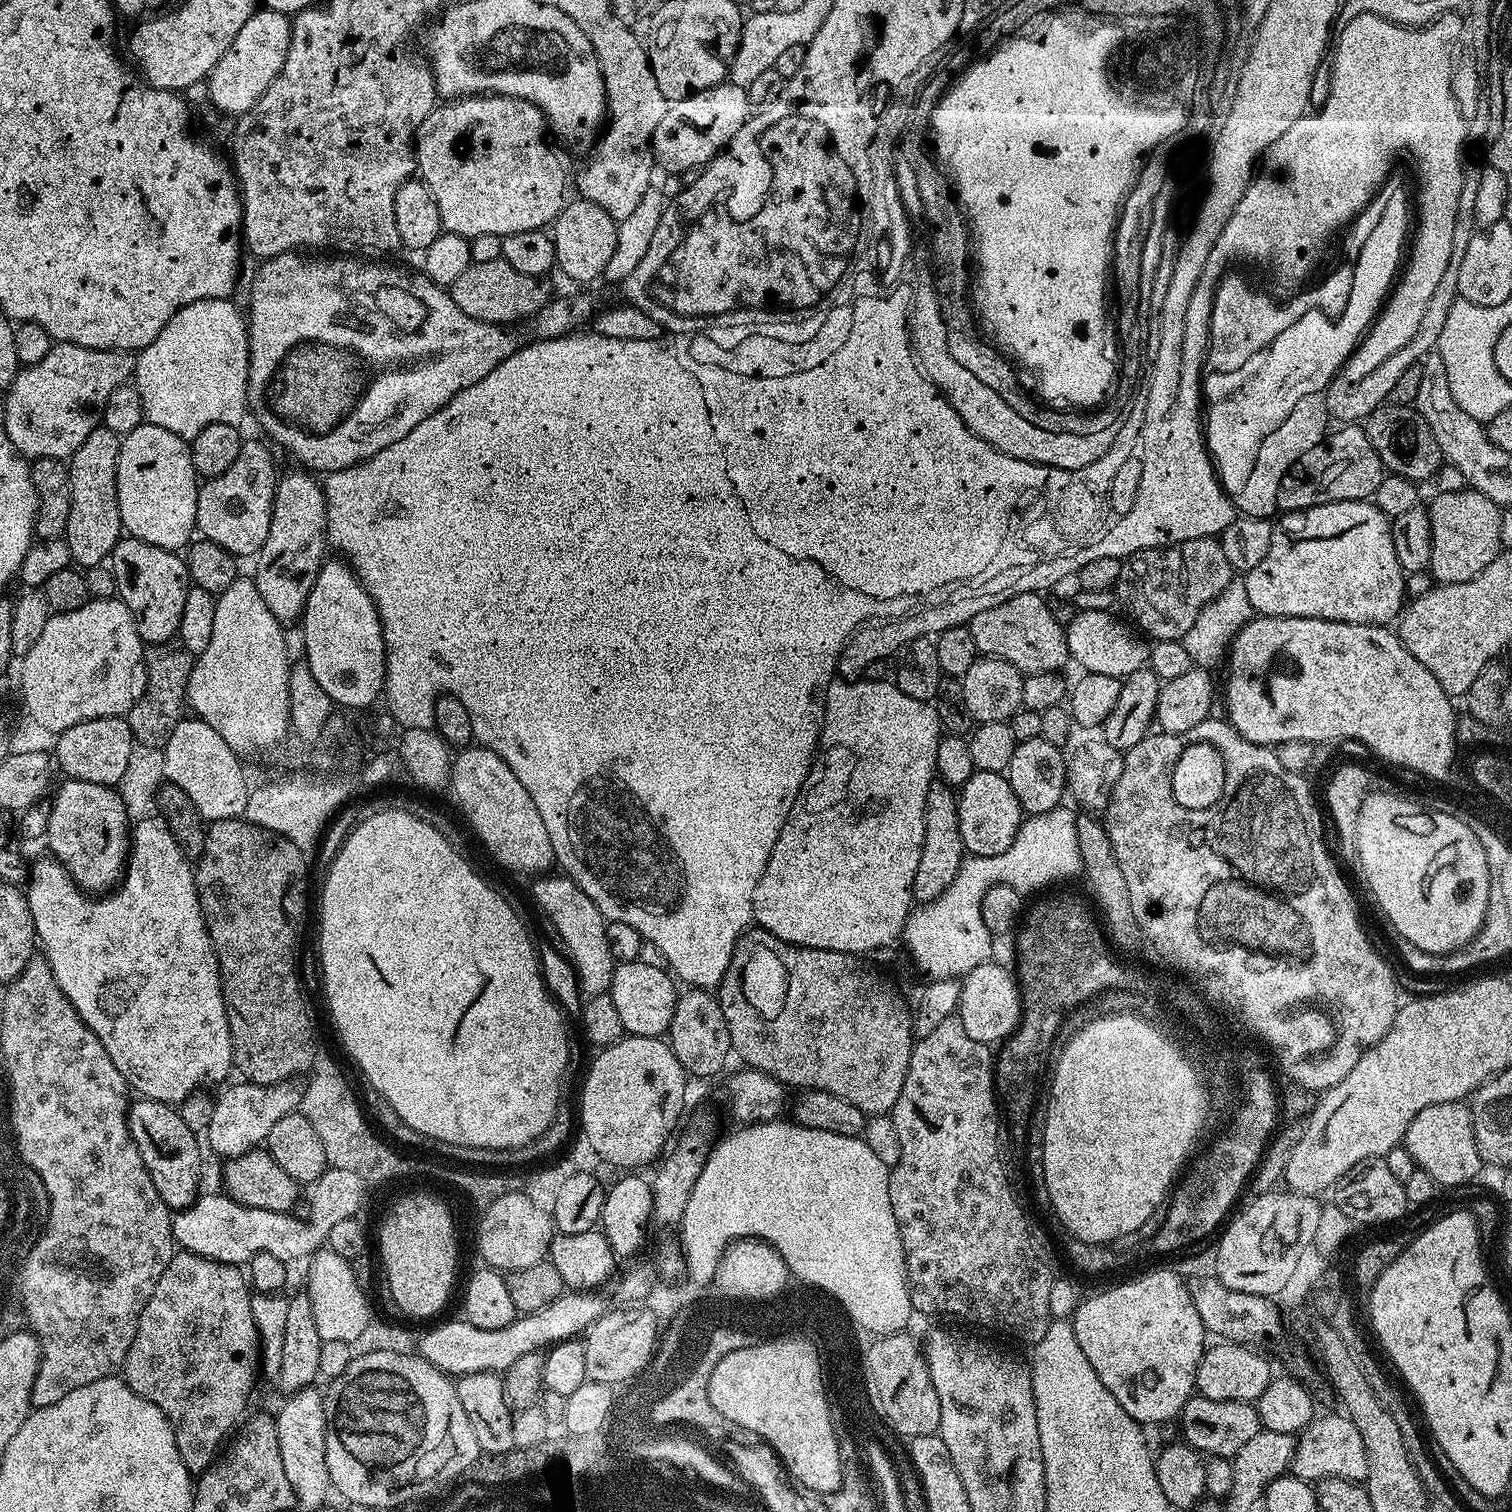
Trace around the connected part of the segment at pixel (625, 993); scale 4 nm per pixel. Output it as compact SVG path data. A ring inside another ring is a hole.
M640 959L631 960L625 964L617 964L610 995L627 1035L663 1037L674 1018L678 984L664 968L646 966L646 962Z

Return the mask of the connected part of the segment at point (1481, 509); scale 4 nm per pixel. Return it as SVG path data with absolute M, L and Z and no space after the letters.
M1463 490L1464 492L1444 492L1432 500L1432 505L1427 505L1426 511L1430 518L1430 534L1432 535L1432 549L1430 550L1430 562L1428 568L1432 573L1432 579L1437 585L1458 584L1470 582L1479 572L1486 570L1490 562L1499 556L1500 546L1500 518L1502 509L1499 504L1486 498L1486 494Z

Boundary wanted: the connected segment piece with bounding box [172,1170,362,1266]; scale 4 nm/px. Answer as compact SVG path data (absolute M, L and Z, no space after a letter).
M329 1170L320 1175L320 1197L311 1201L306 1218L292 1212L275 1212L247 1208L227 1194L199 1195L189 1208L181 1208L172 1218L172 1239L185 1252L223 1264L247 1265L254 1254L265 1252L285 1262L304 1260L316 1255L325 1247L330 1230L343 1220L353 1219L352 1209L360 1201L362 1183L353 1171Z

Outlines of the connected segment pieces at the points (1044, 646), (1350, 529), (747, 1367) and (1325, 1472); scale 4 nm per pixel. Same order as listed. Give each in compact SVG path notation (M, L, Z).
M1027 592L1018 594L982 614L974 614L972 621L966 625L970 634L974 634L974 646L977 653L986 656L997 656L1000 660L1010 662L1019 672L1059 673L1060 668L1070 664L1067 648L1065 625L1050 614L1048 600L1041 593Z
M1371 499L1330 502L1301 508L1299 512L1286 512L1279 518L1281 520L1275 521L1270 534L1270 550L1266 550L1266 558L1262 558L1262 562L1258 562L1258 566L1254 566L1242 580L1254 613L1381 626L1401 615L1406 604L1406 574L1400 568L1398 554L1394 554L1389 517L1375 502Z
M787 1340L785 1344L761 1343L749 1352L736 1353L724 1360L712 1378L712 1400L737 1429L752 1431L778 1457L779 1463L801 1484L815 1494L825 1489L836 1488L837 1458L828 1413L824 1409L824 1396L821 1395L820 1380L817 1377L816 1360L810 1344L799 1344Z
M1347 1415L1324 1416L1313 1419L1312 1423L1299 1433L1296 1441L1296 1453L1290 1467L1291 1475L1299 1480L1315 1482L1325 1480L1328 1476L1346 1478L1357 1482L1367 1481L1368 1463L1366 1462L1366 1446L1362 1446L1362 1434L1358 1434L1358 1426L1349 1420Z

